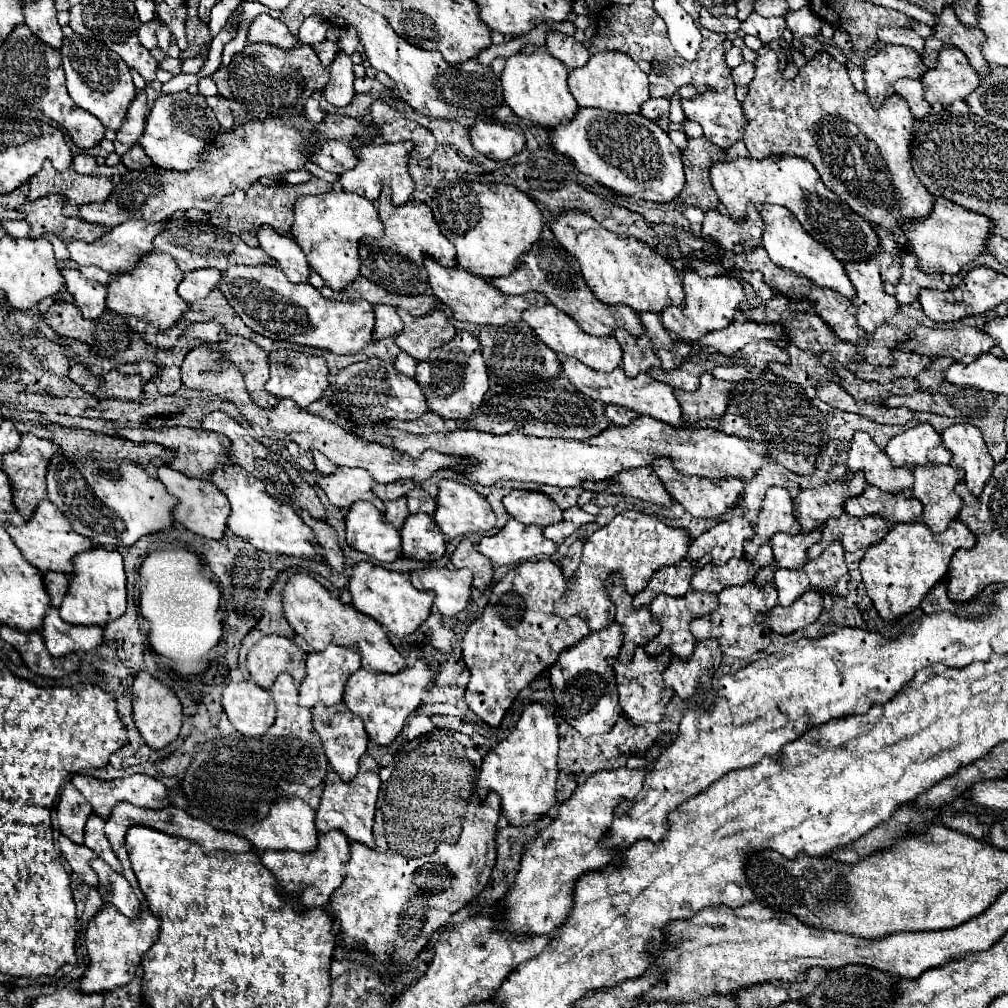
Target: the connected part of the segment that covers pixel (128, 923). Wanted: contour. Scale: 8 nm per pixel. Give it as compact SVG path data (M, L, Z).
M104 904L100 914L96 914L92 918L92 922L88 924L86 948L88 948L90 964L84 972L84 978L78 984L78 992L104 994L104 992L110 992L114 988L128 984L136 976L142 956L156 942L158 928L160 928L158 918L148 908L140 914L140 918L126 918L124 914L118 914L118 910L114 910L114 906Z

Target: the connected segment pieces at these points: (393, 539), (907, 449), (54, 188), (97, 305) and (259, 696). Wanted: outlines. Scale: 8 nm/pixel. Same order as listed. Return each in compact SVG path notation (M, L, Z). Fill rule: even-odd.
M370 502L352 504L352 508L346 510L344 518L346 518L346 542L350 548L364 552L378 562L392 562L400 556L400 534L398 534L398 530L394 526L390 526L384 520L382 512L378 508L374 508Z
M928 422L894 436L884 450L894 466L950 464L952 460L952 454L942 446L940 434Z
M46 160L42 170L34 174L30 180L30 200L48 196L48 194L62 194L66 198L64 214L76 216L80 206L90 202L106 202L110 196L110 190L114 188L112 180L106 176L84 176L74 172L74 168L68 168L64 172L56 172L52 162Z
M62 268L64 286L72 294L76 306L82 310L84 318L96 320L106 310L106 288L100 282L84 278L74 268Z
M250 680L228 682L222 692L222 708L244 736L264 736L276 716L270 692Z

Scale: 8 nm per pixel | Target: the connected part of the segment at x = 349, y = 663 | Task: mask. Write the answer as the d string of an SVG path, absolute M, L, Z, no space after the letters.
M330 644L322 652L312 652L306 658L306 678L300 684L300 704L302 706L316 706L318 702L324 704L338 704L342 700L342 690L346 688L346 682L350 674L354 674L360 668L360 654L358 650L348 650L346 646Z

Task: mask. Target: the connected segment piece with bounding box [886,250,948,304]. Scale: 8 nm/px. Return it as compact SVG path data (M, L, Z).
M902 252L902 278L896 284L886 284L886 292L892 294L900 304L910 304L918 298L918 292L922 288L934 288L934 290L948 290L948 286L942 282L940 274L922 274L916 268L916 258L912 252Z

